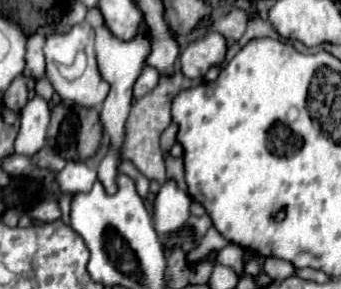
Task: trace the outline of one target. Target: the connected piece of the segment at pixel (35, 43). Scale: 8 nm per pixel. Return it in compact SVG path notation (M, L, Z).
M33 33L27 37L27 53L25 53L25 69L23 69L25 77L27 77L27 71L33 79L39 79L45 75L43 43L45 43L45 37L39 33Z

